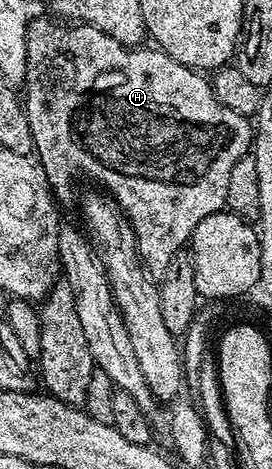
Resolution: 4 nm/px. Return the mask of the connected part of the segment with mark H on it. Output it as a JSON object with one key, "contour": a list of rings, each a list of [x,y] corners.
{"contour":[[[56,18],[47,19],[33,19],[28,26],[28,73],[22,85],[22,103],[26,118],[30,122],[35,159],[44,169],[44,177],[48,179],[48,186],[52,189],[52,195],[57,201],[64,200],[71,194],[72,172],[85,172],[86,175],[93,176],[101,184],[97,185],[119,204],[120,209],[131,222],[136,235],[136,249],[140,251],[144,267],[149,273],[163,274],[166,266],[170,266],[173,258],[191,241],[194,226],[198,226],[202,218],[210,218],[210,214],[225,211],[228,203],[230,170],[234,170],[238,158],[249,155],[254,144],[253,121],[224,106],[217,98],[207,75],[201,74],[195,68],[187,68],[184,64],[178,63],[155,46],[128,47],[110,38],[110,34],[89,24],[79,22],[67,24]]]}

